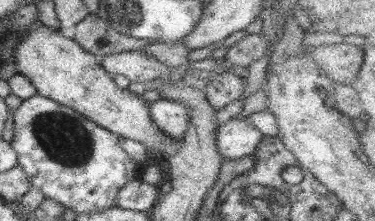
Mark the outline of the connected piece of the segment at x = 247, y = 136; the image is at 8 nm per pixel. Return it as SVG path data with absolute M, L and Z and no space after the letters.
M234 118L217 129L217 148L224 160L241 158L256 151L264 134L250 121Z

